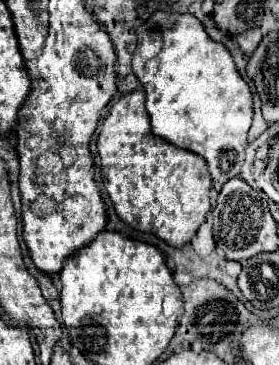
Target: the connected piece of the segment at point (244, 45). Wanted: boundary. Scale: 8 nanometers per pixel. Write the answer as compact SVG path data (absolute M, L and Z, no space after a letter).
M249 29L249 31L245 31L245 33L241 33L239 37L237 37L237 45L239 45L239 49L245 53L245 55L251 55L253 51L255 51L255 47L259 45L259 41L261 41L261 29Z

